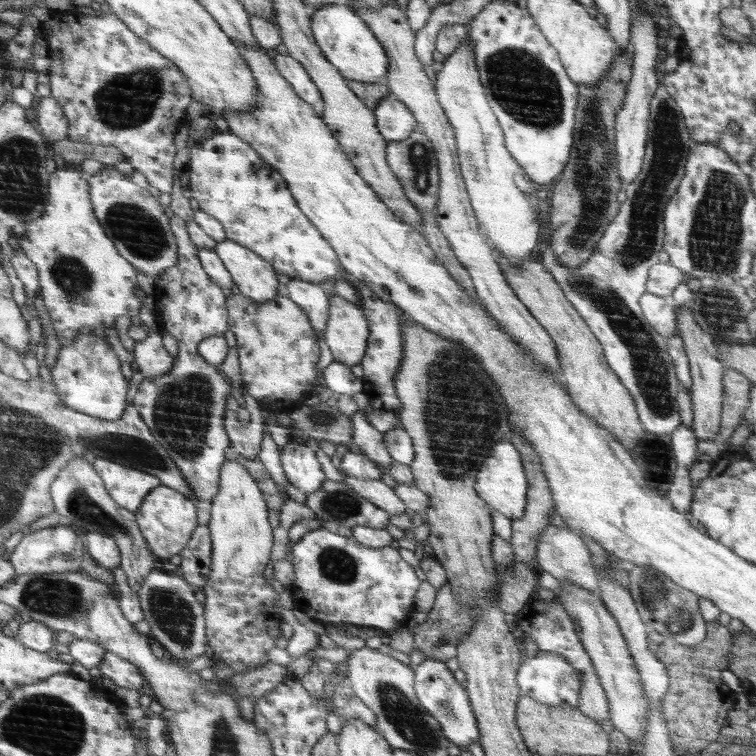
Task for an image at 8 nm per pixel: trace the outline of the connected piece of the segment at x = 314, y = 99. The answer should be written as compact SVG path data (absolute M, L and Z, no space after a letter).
M276 52L273 62L276 62L277 69L290 83L290 86L293 86L297 94L307 103L310 103L310 106L313 106L317 114L324 112L325 103L321 97L321 91L318 90L316 83L312 82L308 71L301 62L298 62L298 59L294 59L288 54Z

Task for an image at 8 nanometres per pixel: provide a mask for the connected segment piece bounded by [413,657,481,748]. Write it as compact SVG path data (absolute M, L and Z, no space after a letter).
M427 658L422 663L413 666L416 672L416 693L421 705L438 720L442 726L442 735L450 740L452 745L467 748L470 743L480 742L477 718L471 706L471 699L464 685L454 679L453 672L446 667L445 661Z

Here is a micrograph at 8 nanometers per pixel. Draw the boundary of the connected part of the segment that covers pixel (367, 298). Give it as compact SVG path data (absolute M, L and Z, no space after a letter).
M340 266L338 278L342 278L350 283L350 286L358 292L361 299L362 311L369 322L369 346L366 349L363 360L359 363L363 368L363 393L368 396L371 410L400 412L403 402L398 398L397 390L394 388L394 376L399 372L399 366L403 362L403 330L401 308L395 306L393 302L379 298L366 284L354 279L346 269Z

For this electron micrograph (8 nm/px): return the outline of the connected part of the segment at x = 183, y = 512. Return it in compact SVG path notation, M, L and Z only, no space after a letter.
M164 484L160 488L154 489L146 497L144 504L136 514L151 550L161 562L167 561L172 556L176 556L176 554L180 555L190 544L194 533L200 526L200 522L198 522L198 506L196 506L194 498L186 496L182 494L182 491Z

